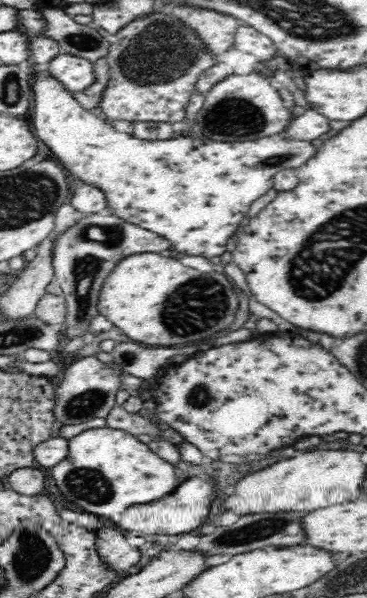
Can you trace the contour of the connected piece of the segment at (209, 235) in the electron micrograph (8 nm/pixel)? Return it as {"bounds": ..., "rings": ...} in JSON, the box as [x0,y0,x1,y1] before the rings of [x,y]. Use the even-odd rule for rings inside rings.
{"bounds":[32,75,316,259],"rings":[[[32,75],[32,91],[34,98],[34,116],[32,117],[32,130],[35,136],[40,141],[44,141],[45,145],[52,151],[52,153],[58,158],[58,161],[66,172],[70,173],[70,176],[76,177],[76,179],[83,181],[84,184],[94,186],[102,192],[106,199],[106,207],[108,207],[112,215],[128,221],[128,223],[136,224],[138,227],[144,227],[145,230],[158,233],[162,235],[162,238],[168,240],[171,245],[171,249],[176,249],[177,253],[182,251],[182,255],[202,255],[208,259],[211,257],[221,256],[226,253],[226,245],[228,245],[228,239],[232,237],[238,223],[242,221],[242,217],[248,213],[250,205],[256,201],[259,197],[262,197],[269,189],[273,187],[273,177],[282,169],[295,169],[303,166],[316,153],[316,146],[309,141],[302,141],[294,139],[288,135],[288,132],[280,132],[276,135],[268,135],[266,137],[260,137],[260,139],[253,140],[212,140],[208,138],[199,138],[194,136],[188,136],[182,134],[178,137],[173,136],[172,139],[158,139],[158,140],[143,140],[134,137],[132,134],[122,133],[116,131],[116,128],[110,121],[106,121],[100,115],[93,111],[89,111],[82,107],[76,98],[70,94],[70,92],[58,82],[58,80],[50,77],[44,78],[44,76]]]}

